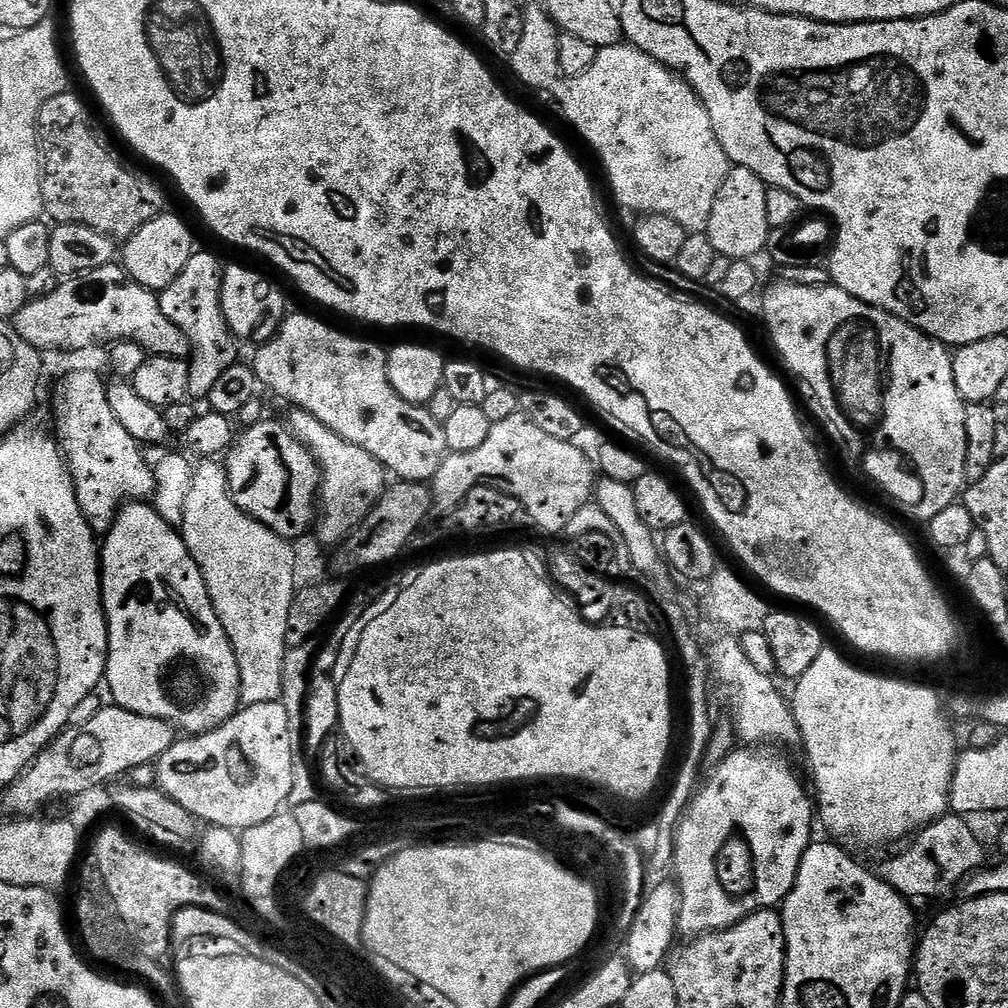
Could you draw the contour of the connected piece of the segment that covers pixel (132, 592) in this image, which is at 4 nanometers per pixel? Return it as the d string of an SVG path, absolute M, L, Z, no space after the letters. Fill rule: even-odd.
M129 502L121 508L112 524L112 529L103 537L100 548L100 594L104 602L104 617L108 619L108 667L106 669L106 688L112 695L111 703L118 708L125 708L134 714L146 714L188 736L200 736L204 732L222 726L240 702L240 675L238 674L238 658L234 658L234 646L230 646L230 638L226 638L226 630L222 630L222 622L212 605L210 594L206 590L206 582L202 578L202 570L198 562L194 562L192 551L186 546L183 535L175 527L163 521L153 505L148 502Z

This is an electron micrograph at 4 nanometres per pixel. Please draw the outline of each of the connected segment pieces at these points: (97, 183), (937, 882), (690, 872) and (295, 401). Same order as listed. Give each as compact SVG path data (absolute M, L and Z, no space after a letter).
M65 90L50 98L50 102L46 102L36 115L36 140L40 144L40 162L44 169L44 212L49 216L47 219L56 224L85 224L103 236L127 238L165 211L164 192L154 181L143 180L135 176L126 165L119 164L107 138L99 136L92 129L91 120L91 110L72 90Z
M945 814L934 823L927 824L901 848L904 849L897 856L881 862L878 875L894 891L913 901L924 900L927 896L944 896L951 888L952 891L959 889L960 883L971 872L976 872L986 864L979 838L972 833L968 822L956 814Z
M740 746L728 753L723 760L715 765L712 777L708 781L703 781L702 787L693 795L690 803L683 811L679 824L675 828L675 855L674 872L676 877L674 883L680 890L680 917L676 922L676 927L681 933L685 932L685 937L703 936L706 932L717 932L723 928L734 926L750 914L754 914L763 908L776 908L783 905L784 900L790 894L790 890L796 881L796 875L800 869L802 858L806 854L808 845L813 843L812 820L814 824L814 800L804 789L804 784L800 781L798 773L792 769L792 764L784 756L779 756L776 752L771 752L768 746Z
M285 315L276 330L276 337L266 341L257 350L256 357L250 360L250 367L256 372L257 381L263 387L265 384L293 409L312 414L346 442L366 450L366 454L374 454L374 458L378 458L378 462L382 462L384 469L393 477L404 482L431 481L448 452L444 425L428 413L427 407L406 402L406 398L402 398L398 390L390 386L388 353L383 347L380 349L368 340L347 336L312 316Z

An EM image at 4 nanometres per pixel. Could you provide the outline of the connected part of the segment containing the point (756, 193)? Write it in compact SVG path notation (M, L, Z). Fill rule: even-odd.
M733 167L722 182L708 215L706 235L716 255L734 260L752 260L768 246L769 227L766 222L766 194L769 185L754 170Z

